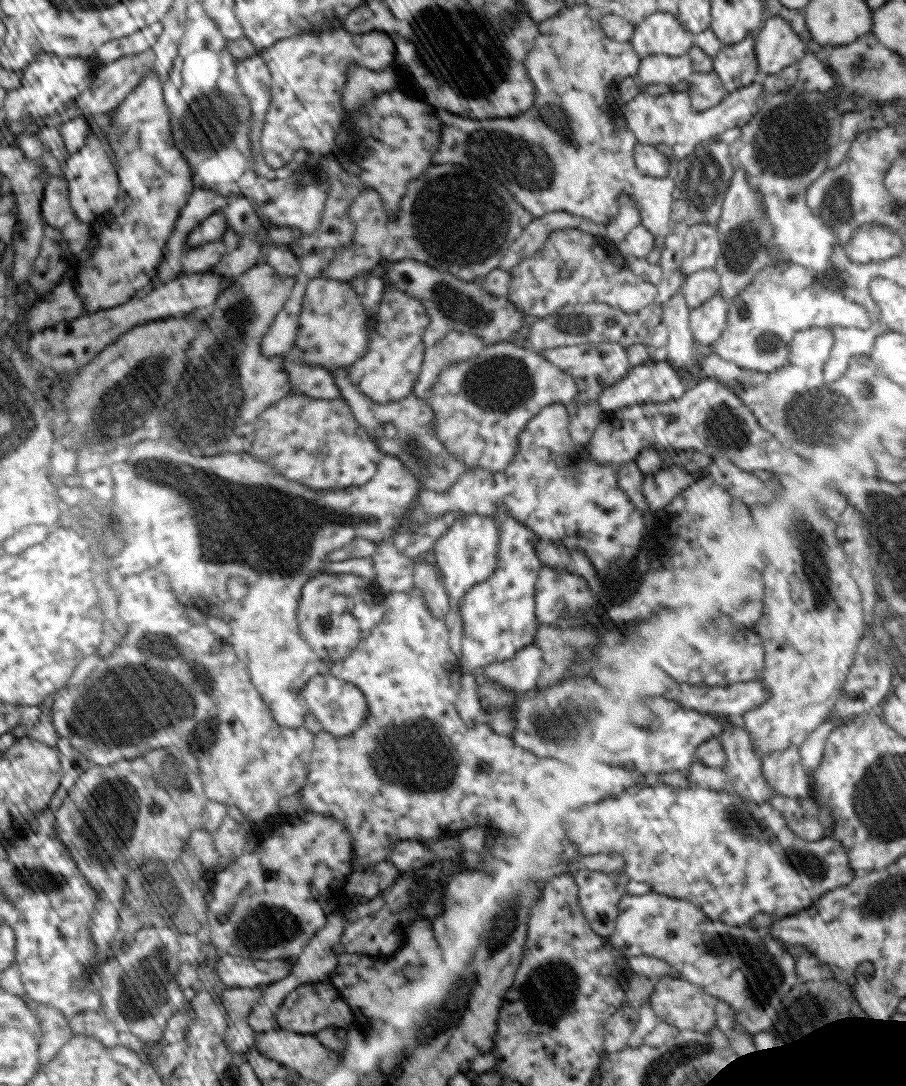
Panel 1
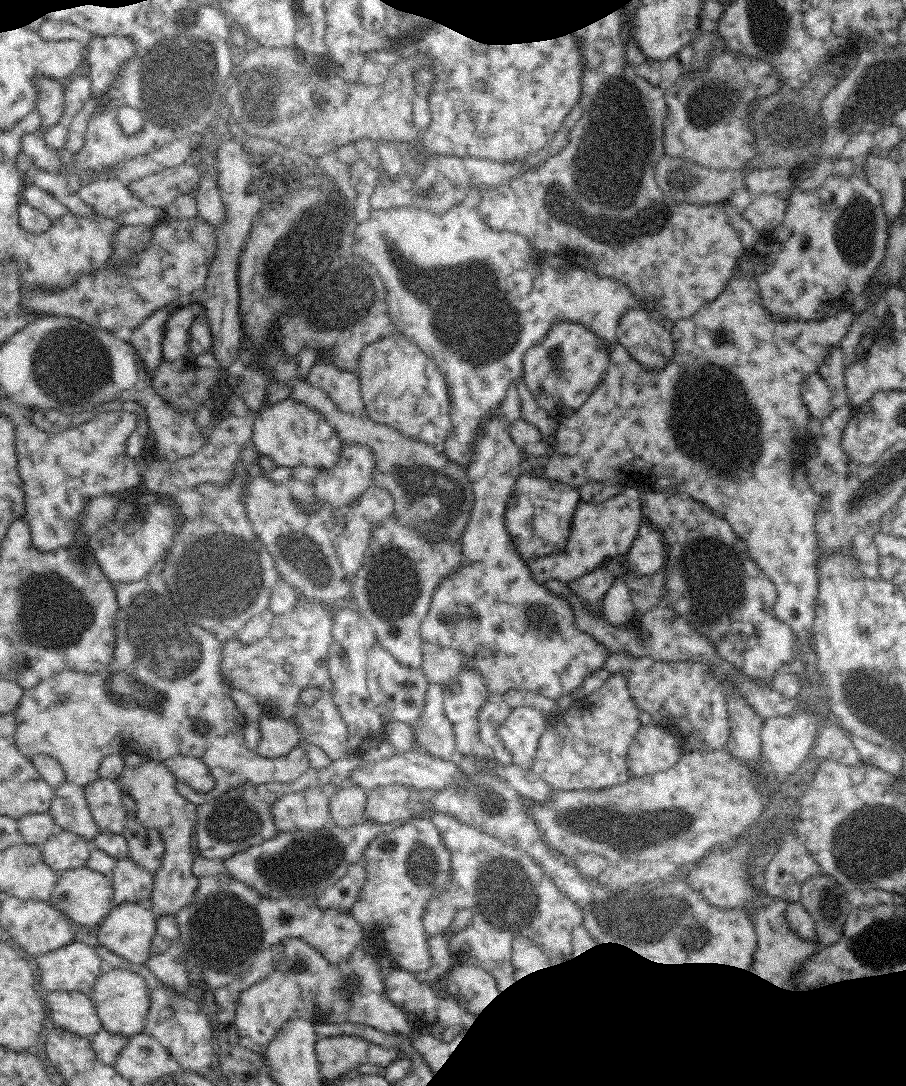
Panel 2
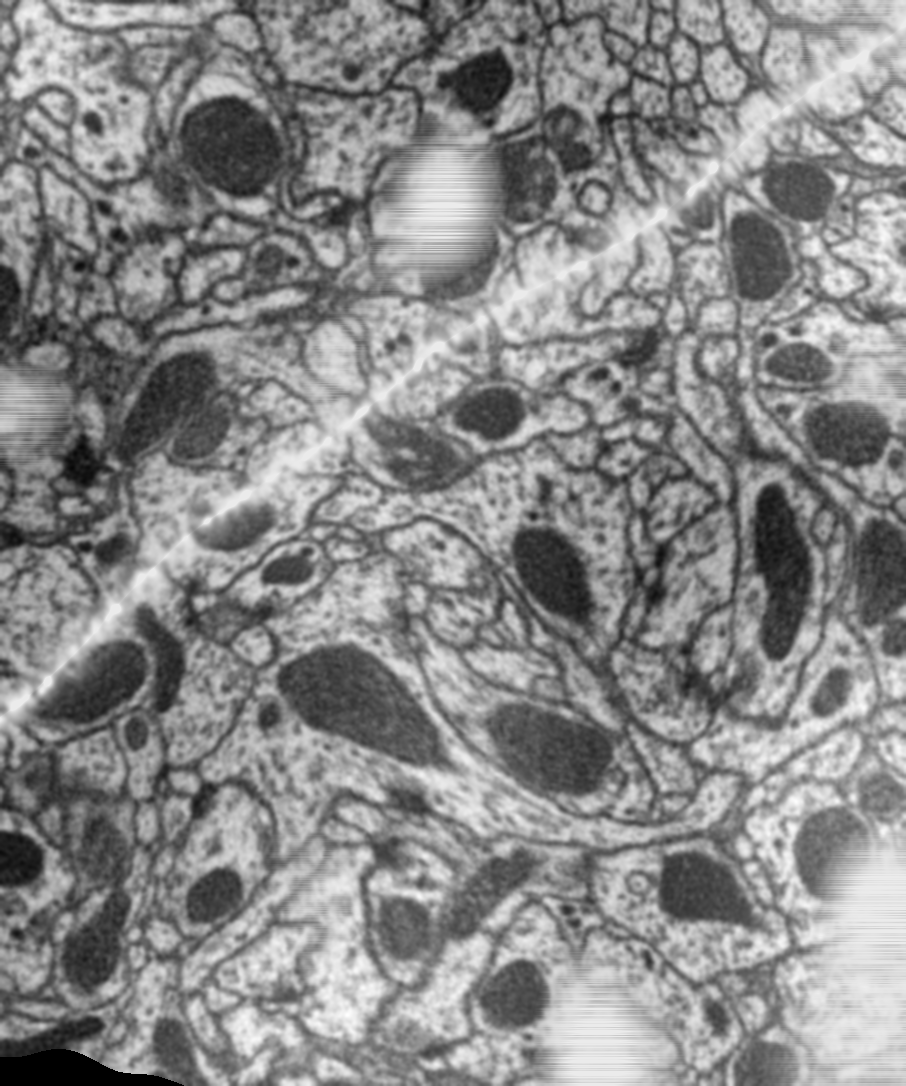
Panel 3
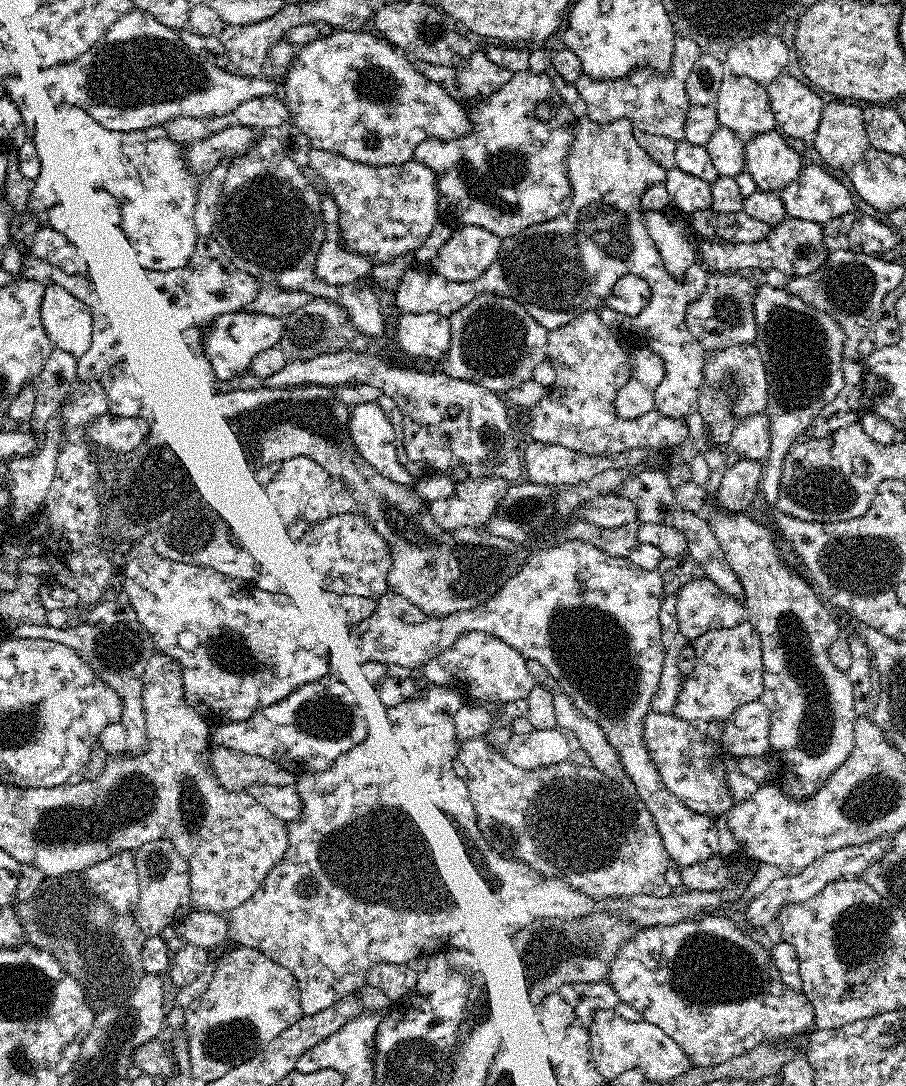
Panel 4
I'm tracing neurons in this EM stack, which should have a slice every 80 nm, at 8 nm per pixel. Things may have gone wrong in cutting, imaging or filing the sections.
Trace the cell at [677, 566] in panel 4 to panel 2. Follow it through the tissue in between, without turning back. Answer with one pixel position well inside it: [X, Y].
[493, 715]

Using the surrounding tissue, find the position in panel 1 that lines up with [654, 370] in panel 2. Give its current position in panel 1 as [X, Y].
[355, 704]

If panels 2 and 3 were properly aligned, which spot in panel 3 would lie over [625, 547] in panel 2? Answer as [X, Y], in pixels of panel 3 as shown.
[483, 650]

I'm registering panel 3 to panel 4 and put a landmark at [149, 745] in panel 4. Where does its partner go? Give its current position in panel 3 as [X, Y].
[136, 619]

